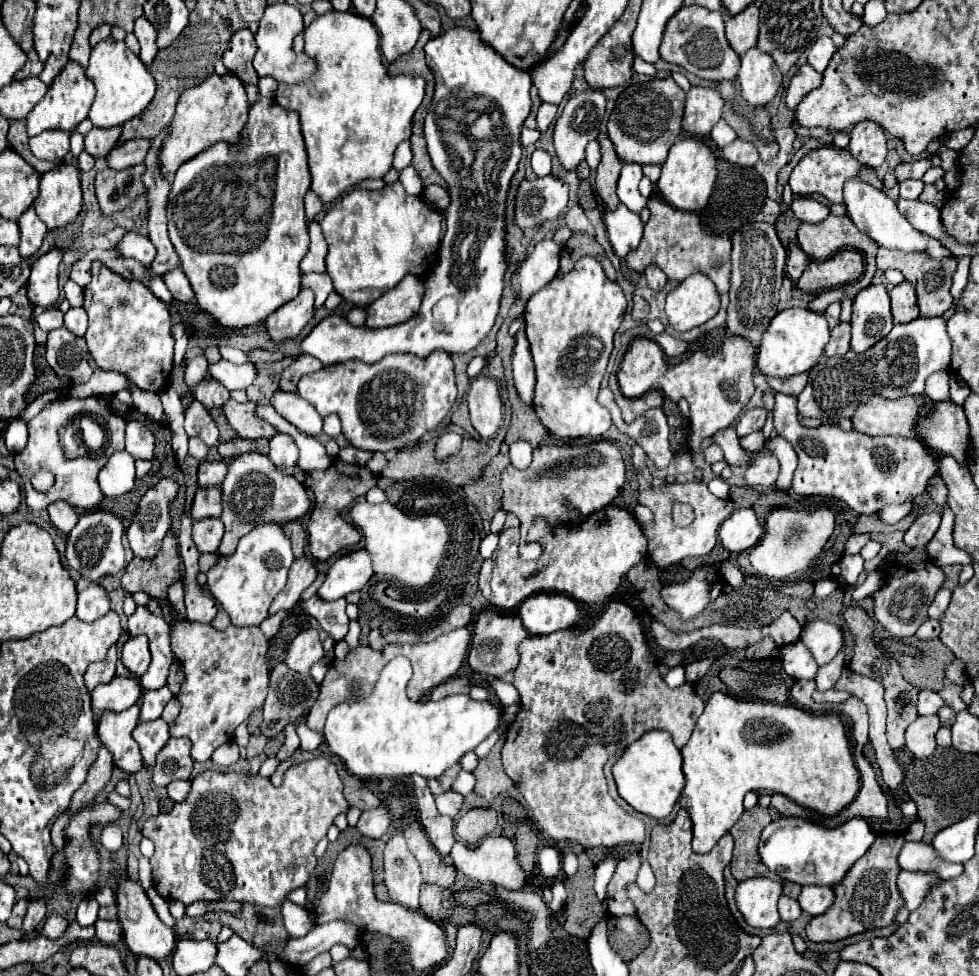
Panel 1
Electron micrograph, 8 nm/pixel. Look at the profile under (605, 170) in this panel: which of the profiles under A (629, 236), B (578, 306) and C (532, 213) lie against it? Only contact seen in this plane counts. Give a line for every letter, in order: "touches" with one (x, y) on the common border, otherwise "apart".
A: touches (609, 207)
B: apart
C: apart

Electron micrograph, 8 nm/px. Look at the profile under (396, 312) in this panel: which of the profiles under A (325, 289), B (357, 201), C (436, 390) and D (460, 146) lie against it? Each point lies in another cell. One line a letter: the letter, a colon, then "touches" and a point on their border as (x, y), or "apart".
A: apart
B: touches (396, 286)
C: apart
D: touches (406, 320)

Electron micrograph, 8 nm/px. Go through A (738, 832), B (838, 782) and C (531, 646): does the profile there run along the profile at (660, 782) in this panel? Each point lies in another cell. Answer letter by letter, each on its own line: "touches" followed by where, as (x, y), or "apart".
A: apart
B: touches (683, 774)
C: touches (652, 730)

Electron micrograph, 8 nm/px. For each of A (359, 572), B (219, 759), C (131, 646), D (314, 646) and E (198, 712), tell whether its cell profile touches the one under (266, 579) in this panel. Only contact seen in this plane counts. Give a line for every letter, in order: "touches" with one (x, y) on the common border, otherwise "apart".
A: apart
B: apart
C: apart
D: apart
E: touches (242, 626)

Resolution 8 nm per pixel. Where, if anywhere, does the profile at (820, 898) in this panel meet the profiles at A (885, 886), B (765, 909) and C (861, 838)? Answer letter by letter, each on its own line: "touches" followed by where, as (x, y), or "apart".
A: touches (826, 910)
B: apart
C: touches (818, 885)

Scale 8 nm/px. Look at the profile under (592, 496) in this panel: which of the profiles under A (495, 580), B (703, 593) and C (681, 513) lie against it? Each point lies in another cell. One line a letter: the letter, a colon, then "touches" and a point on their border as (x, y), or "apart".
A: touches (518, 550)
B: apart
C: apart

